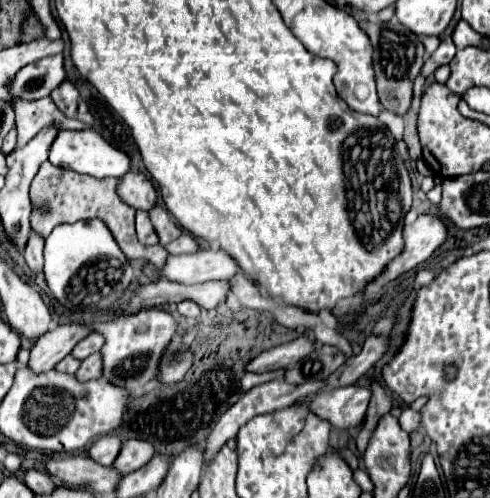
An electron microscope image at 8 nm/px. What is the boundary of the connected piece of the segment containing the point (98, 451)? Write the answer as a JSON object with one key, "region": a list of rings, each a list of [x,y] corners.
{"region":[[[101,436],[91,448],[89,448],[89,458],[95,460],[97,464],[105,464],[105,466],[111,466],[113,460],[117,458],[121,450],[121,438],[119,436]]]}

